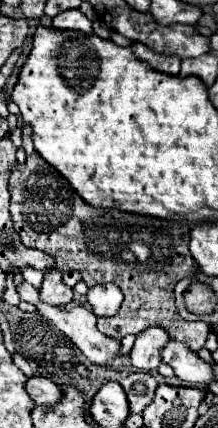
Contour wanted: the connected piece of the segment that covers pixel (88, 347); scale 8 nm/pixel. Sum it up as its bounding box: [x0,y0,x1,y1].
[17,281,121,365]

